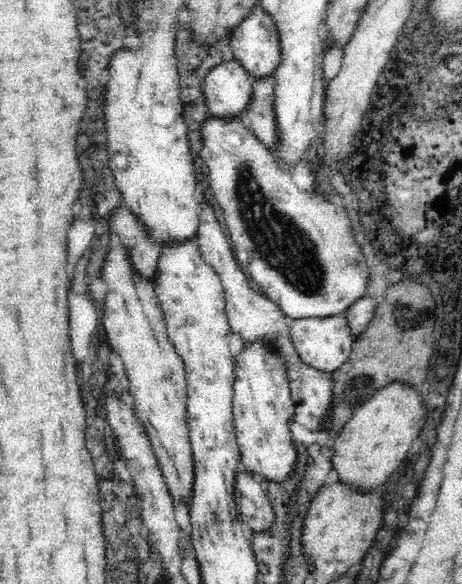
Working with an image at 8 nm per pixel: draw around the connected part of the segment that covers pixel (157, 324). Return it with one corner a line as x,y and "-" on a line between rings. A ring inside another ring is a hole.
119,205
109,217
109,229
118,235
119,243
108,252
102,265
106,281
104,331
109,346
118,351
130,381
135,415
148,430
161,473
174,501
190,502
194,465
191,442
188,440
187,372
181,356
168,339
164,314
155,296
153,285
159,259
159,246
146,234
134,213

